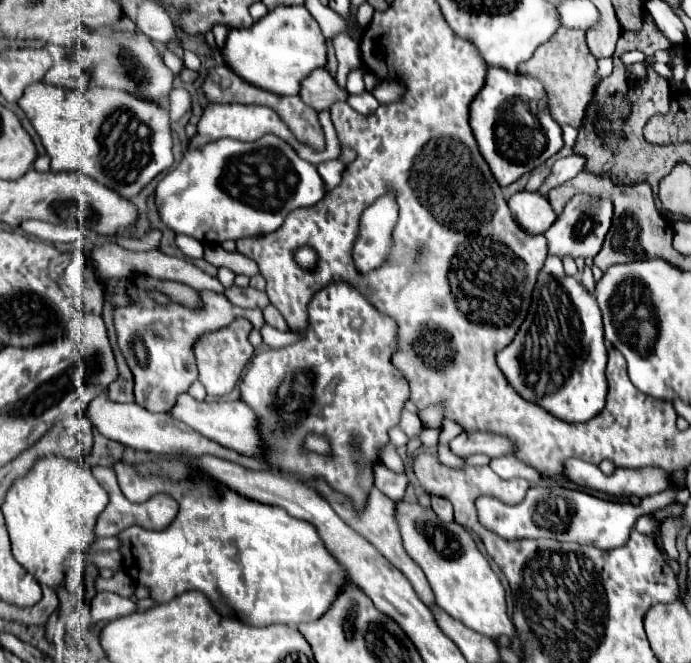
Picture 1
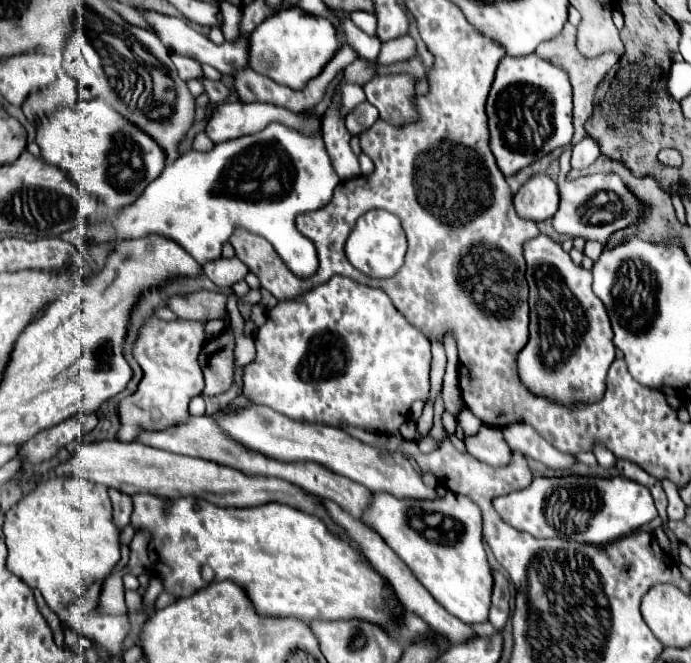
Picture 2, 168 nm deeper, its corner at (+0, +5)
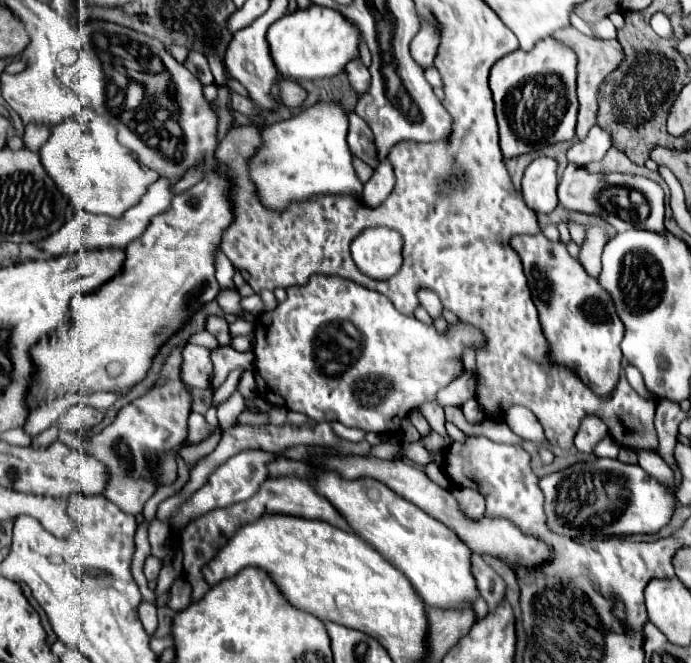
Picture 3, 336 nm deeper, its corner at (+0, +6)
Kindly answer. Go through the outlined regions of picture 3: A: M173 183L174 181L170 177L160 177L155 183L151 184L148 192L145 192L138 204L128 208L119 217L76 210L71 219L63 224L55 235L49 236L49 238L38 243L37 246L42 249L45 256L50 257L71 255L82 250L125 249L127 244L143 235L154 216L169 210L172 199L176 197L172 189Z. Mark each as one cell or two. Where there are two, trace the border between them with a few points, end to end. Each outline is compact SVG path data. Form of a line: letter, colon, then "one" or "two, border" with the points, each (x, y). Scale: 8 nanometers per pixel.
A: one

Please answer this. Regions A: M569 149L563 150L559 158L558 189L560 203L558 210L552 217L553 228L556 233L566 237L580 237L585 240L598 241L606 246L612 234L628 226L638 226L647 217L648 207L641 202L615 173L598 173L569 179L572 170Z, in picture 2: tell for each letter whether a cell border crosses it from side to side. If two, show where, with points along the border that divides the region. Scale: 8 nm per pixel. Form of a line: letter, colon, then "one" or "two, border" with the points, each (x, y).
A: one

